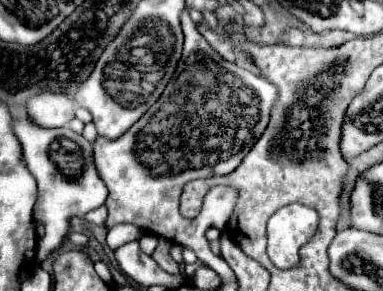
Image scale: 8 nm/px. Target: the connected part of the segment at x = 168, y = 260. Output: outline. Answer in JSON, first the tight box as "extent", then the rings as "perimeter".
{"extent":[153,238,181,274],"perimeter":[[[159,238],[159,246],[157,246],[155,252],[153,252],[153,260],[155,260],[163,270],[175,274],[175,272],[181,270],[181,266],[169,256],[169,248],[171,248],[171,242],[169,242],[167,238]]]}

